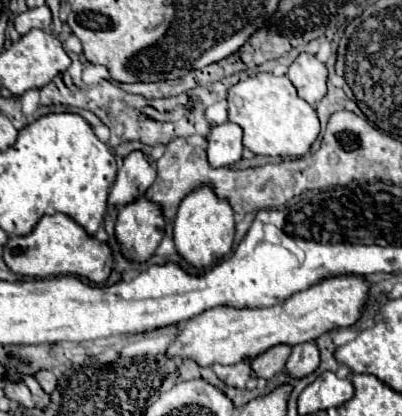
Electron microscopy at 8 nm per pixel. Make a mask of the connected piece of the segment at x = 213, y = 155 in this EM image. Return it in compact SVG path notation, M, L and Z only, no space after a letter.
M227 121L221 125L213 125L207 135L207 159L213 167L233 165L243 157L241 145L241 127Z

